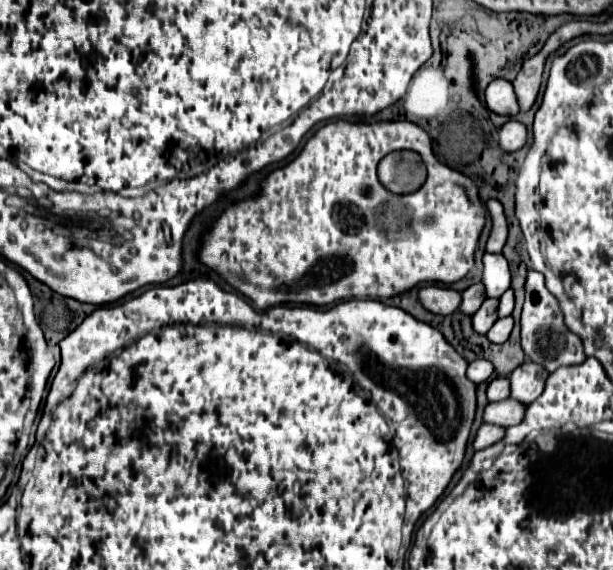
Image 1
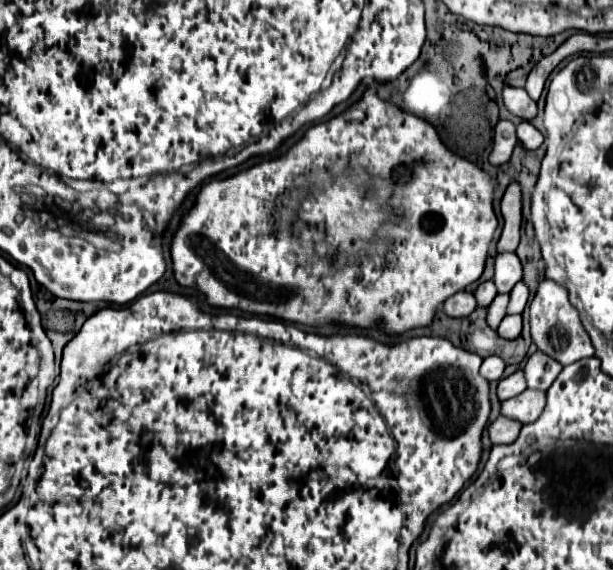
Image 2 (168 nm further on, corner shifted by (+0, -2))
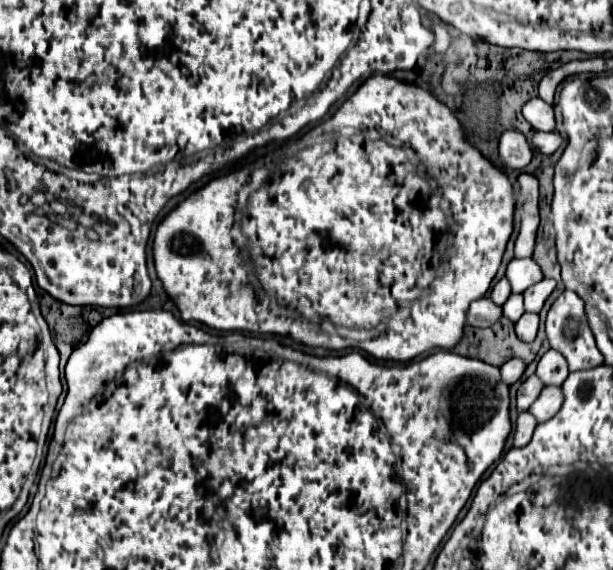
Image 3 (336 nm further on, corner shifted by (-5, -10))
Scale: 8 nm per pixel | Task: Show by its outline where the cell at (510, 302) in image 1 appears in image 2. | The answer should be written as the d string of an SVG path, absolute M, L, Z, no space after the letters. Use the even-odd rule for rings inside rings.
M519 281L513 291L509 293L509 307L507 307L507 315L513 315L513 313L521 313L527 305L527 299L529 299L529 289L523 281Z

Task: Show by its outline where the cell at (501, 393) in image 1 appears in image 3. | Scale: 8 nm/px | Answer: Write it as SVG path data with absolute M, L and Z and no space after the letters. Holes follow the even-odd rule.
M538 375L528 377L522 383L522 387L518 389L518 397L516 397L518 411L526 411L538 399L538 395L540 395L542 389L544 389L544 383L542 383L542 379L538 379Z

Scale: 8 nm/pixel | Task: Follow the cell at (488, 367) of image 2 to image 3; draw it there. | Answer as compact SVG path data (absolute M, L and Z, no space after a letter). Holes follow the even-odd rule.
M514 357L514 359L506 361L506 363L500 367L500 371L502 371L502 379L504 379L508 385L512 385L512 383L516 383L516 381L524 375L526 363L522 363L522 359Z

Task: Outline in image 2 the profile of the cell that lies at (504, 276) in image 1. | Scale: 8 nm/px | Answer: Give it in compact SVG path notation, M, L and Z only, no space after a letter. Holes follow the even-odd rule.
M499 253L495 257L495 275L493 283L499 293L509 293L517 281L521 281L521 261L515 253Z

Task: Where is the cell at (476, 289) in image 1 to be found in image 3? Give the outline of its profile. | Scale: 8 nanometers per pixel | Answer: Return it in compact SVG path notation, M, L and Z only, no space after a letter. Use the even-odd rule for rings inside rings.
M502 277L496 285L494 285L494 289L492 289L492 293L490 293L490 299L496 303L496 305L504 305L506 303L506 299L510 297L510 283L508 283L508 279L506 277Z

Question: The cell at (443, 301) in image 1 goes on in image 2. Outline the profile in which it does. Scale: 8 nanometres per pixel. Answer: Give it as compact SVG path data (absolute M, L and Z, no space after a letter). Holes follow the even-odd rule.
M461 291L461 293L455 293L453 297L449 297L445 303L443 303L443 311L445 315L449 317L467 317L473 309L477 307L477 301L471 293L467 291Z

